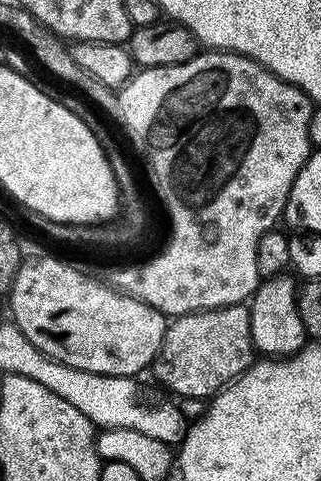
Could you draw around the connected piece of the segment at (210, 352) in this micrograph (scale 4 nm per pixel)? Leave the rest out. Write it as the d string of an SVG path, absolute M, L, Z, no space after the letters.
M245 303L178 315L165 328L163 345L155 360L157 379L174 396L208 400L255 362L251 317Z

